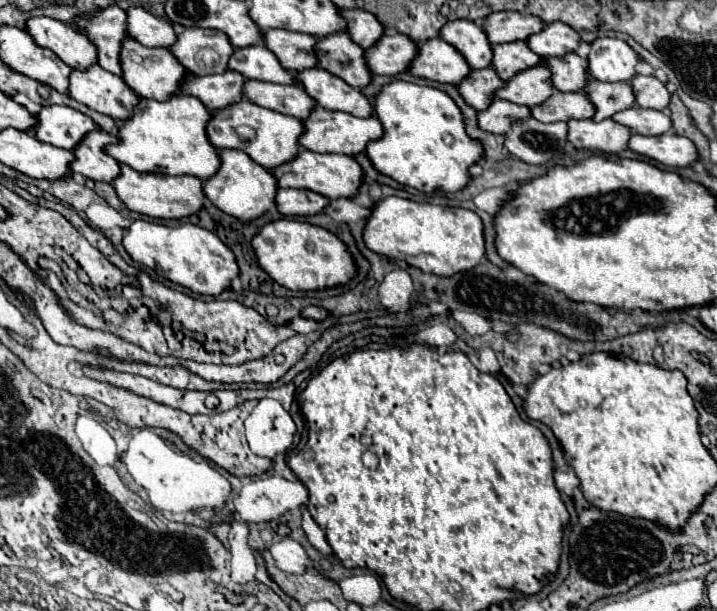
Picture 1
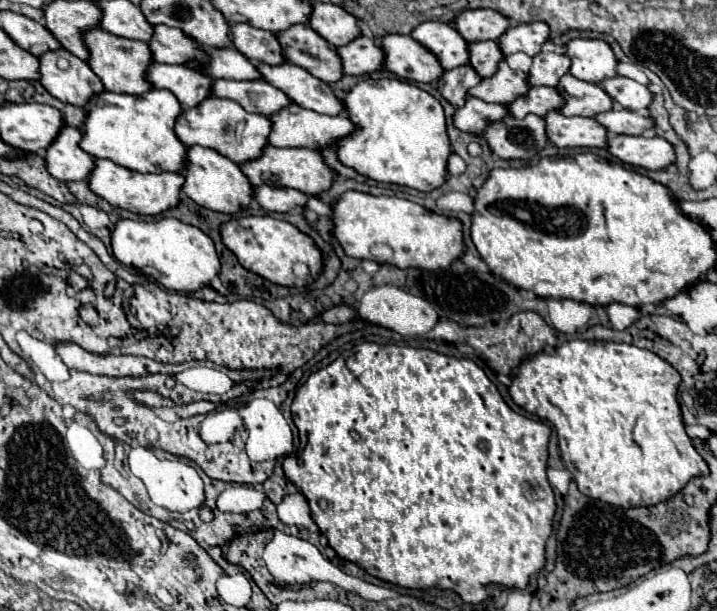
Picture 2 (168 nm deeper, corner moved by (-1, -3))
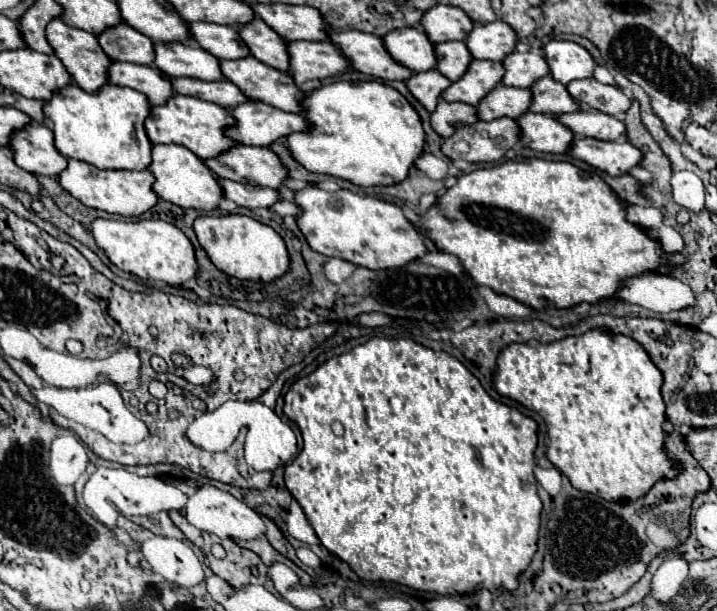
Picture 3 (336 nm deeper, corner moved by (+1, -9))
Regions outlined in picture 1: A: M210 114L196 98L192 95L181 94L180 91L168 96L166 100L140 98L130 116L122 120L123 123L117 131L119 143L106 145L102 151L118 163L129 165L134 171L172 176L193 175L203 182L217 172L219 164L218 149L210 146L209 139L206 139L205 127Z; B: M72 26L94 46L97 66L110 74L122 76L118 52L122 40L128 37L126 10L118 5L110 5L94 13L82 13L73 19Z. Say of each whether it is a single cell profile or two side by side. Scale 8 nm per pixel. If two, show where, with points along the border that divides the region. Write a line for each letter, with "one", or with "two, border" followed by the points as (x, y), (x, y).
A: one
B: one

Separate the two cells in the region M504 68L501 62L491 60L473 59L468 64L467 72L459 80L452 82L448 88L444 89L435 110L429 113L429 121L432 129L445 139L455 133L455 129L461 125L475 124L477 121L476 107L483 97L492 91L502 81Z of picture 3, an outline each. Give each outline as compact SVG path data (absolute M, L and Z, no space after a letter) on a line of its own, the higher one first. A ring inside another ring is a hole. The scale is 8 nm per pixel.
M473 59L467 72L444 89L441 100L461 102L477 107L480 100L502 81L504 68L501 62Z
M441 100L435 110L429 113L429 121L432 129L445 139L453 135L458 126L475 124L476 107L466 103Z

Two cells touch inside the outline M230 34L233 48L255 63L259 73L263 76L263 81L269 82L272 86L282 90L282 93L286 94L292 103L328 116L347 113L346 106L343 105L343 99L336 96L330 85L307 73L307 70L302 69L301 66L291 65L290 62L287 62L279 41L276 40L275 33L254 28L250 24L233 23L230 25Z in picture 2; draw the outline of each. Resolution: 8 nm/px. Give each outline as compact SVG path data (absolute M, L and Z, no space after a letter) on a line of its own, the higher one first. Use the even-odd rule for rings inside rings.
M233 23L230 25L230 34L233 48L255 64L278 66L279 63L287 62L275 33L269 30L254 28L250 24Z
M290 62L279 63L278 66L269 66L269 63L256 65L263 81L282 90L297 106L328 116L347 113L343 99L336 96L332 87L301 66L291 65Z

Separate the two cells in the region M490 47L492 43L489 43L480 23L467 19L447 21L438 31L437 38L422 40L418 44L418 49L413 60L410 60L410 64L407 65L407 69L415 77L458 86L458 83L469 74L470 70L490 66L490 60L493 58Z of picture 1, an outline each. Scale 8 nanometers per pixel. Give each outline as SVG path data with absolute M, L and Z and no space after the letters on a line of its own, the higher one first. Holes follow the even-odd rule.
M467 19L447 21L438 31L438 37L465 58L466 66L469 66L470 70L490 66L490 60L493 58L493 52L490 50L492 43L489 43L480 23Z
M440 37L422 40L413 60L407 65L408 72L439 83L458 86L461 79L469 74L465 58Z

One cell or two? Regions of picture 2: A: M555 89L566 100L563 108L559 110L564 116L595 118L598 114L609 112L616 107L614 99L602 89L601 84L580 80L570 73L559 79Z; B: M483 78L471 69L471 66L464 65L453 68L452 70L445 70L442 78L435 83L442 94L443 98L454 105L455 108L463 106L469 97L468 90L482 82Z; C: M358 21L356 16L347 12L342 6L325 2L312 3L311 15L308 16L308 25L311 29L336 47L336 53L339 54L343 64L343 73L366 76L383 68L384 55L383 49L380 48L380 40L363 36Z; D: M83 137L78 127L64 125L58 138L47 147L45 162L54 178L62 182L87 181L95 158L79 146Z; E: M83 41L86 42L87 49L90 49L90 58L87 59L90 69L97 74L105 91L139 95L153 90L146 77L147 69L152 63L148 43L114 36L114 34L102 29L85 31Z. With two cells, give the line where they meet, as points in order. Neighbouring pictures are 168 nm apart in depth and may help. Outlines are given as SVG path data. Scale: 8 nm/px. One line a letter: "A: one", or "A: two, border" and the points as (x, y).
A: one
B: one
C: two, border (362, 36), (355, 37), (345, 45), (336, 48)
D: one
E: one

